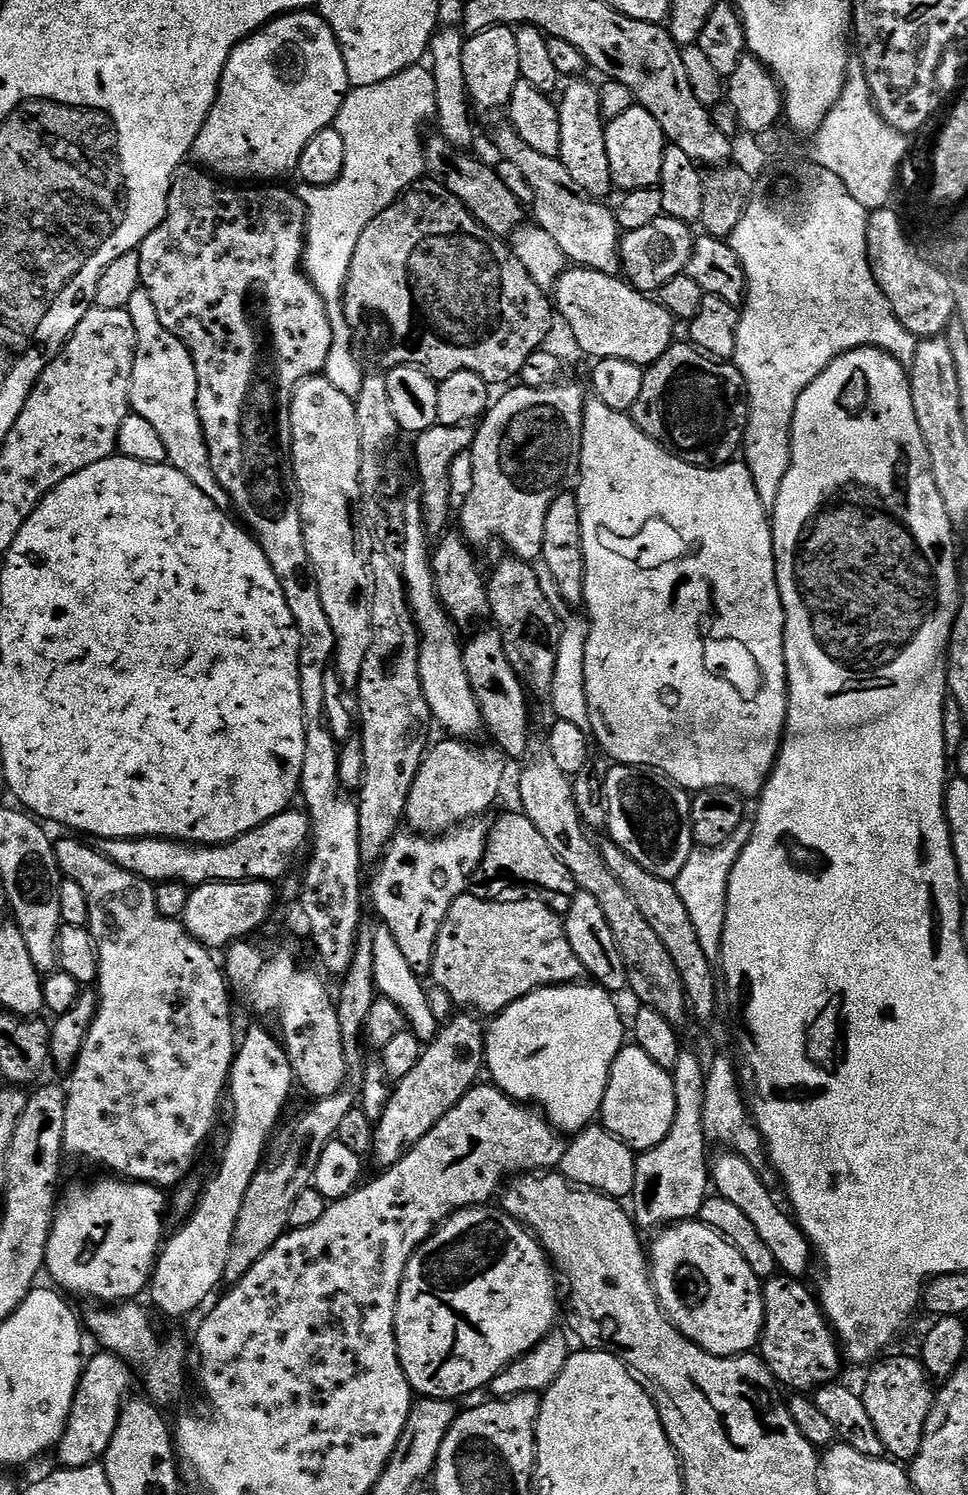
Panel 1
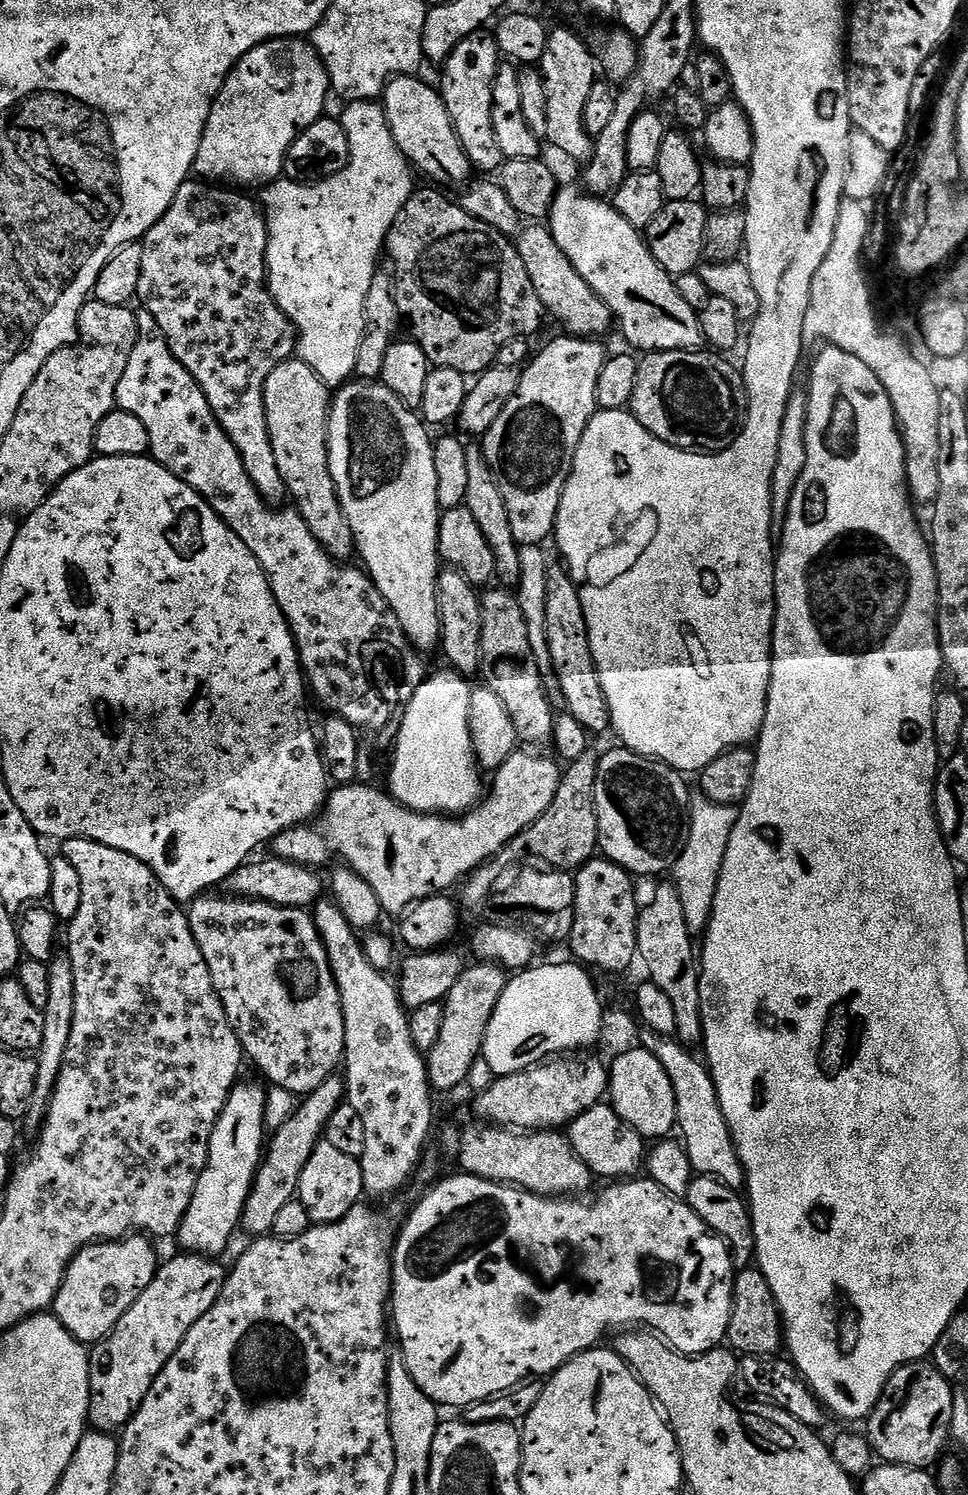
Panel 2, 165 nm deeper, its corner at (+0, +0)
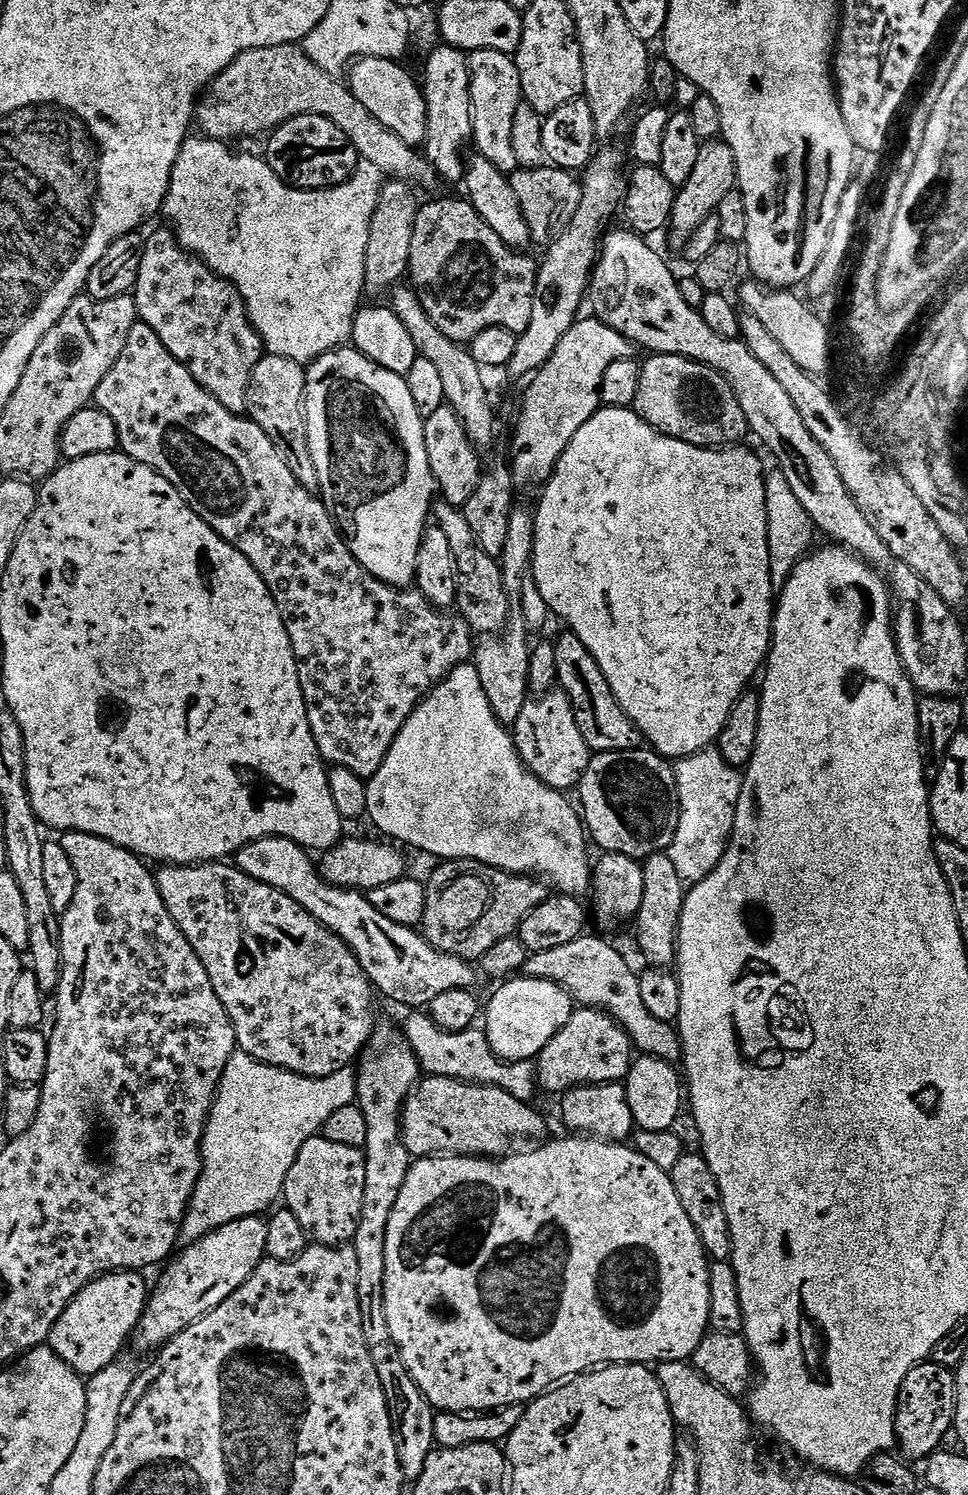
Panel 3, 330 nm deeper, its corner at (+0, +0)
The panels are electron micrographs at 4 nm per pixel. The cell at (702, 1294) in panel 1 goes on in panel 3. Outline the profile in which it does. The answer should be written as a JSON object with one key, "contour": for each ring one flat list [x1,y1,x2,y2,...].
{"contour":[[568,1134,568,1137,566,1137,566,1138,565,1138,565,1140,552,1140,552,1141,550,1141,550,1142,549,1142,549,1144,544,1144,544,1145,543,1145,543,1144,544,1144,544,1143,541,1143,541,1144,540,1144,540,1145,539,1145,539,1146,532,1146,532,1147,529,1147,529,1148,532,1148,532,1149,530,1149,530,1150,529,1150,529,1152,520,1152,520,1153,518,1153,518,1154,517,1154,517,1156,512,1156,512,1155,513,1155,513,1154,508,1154,508,1155,505,1155,505,1156,504,1156,504,1157,503,1157,503,1158,481,1158,481,1157,479,1157,479,1156,445,1156,445,1155,443,1155,443,1154,437,1154,437,1155,435,1155,435,1156,429,1156,429,1157,427,1157,427,1158,420,1158,420,1159,417,1159,417,1160,416,1160,416,1161,415,1161,415,1163,413,1163,413,1165,412,1165,412,1168,411,1168,411,1170,409,1170,409,1172,408,1172,408,1173,407,1173,407,1174,406,1174,406,1184,405,1184,405,1185,404,1185,404,1186,402,1186,402,1192,401,1192,401,1193,400,1193,400,1194,398,1194,398,1202,394,1202,394,1210,393,1210,393,1211,392,1211,392,1213,391,1213,391,1214,390,1214,390,1226,386,1226,386,1322,390,1322,390,1334,394,1334,394,1342,398,1342,398,1350,402,1350,402,1358,403,1358,403,1359,404,1359,404,1361,405,1361,405,1362,406,1362,406,1366,407,1366,407,1367,408,1367,408,1369,409,1369,409,1370,410,1370,410,1374,411,1374,411,1375,412,1375,412,1377,413,1377,413,1378,414,1378,414,1382,415,1382,415,1383,416,1383,416,1385,418,1385,418,1387,419,1387,419,1388,420,1388,420,1392,421,1392,421,1394,422,1394,422,1395,423,1395,423,1396,424,1396,424,1397,426,1397,426,1399,427,1399,427,1400,428,1400,428,1403,429,1403,429,1404,431,1404,431,1405,432,1405,432,1407,433,1407,433,1409,436,1409,436,1410,439,1410,439,1411,441,1411,441,1412,491,1412,491,1411,493,1411,493,1410,495,1410,495,1409,497,1409,497,1408,505,1408,505,1407,506,1407,506,1406,514,1406,514,1405,515,1405,515,1404,518,1404,518,1405,521,1405,521,1406,524,1406,524,1405,527,1405,527,1404,528,1404,528,1403,529,1403,529,1402,531,1402,531,1401,533,1401,533,1400,535,1400,535,1399,536,1399,536,1397,537,1397,537,1396,542,1396,542,1395,544,1395,544,1393,545,1393,545,1392,547,1392,547,1391,549,1391,549,1389,551,1389,551,1388,552,1388,552,1387,553,1387,553,1386,559,1386,559,1385,561,1385,561,1384,563,1384,563,1382,564,1382,564,1380,565,1380,565,1379,566,1379,566,1378,570,1378,570,1377,571,1377,571,1376,573,1376,573,1375,574,1375,574,1374,582,1374,582,1373,583,1373,583,1372,591,1372,591,1371,593,1371,593,1370,595,1370,595,1369,597,1369,597,1368,603,1368,603,1367,605,1367,605,1366,607,1366,607,1365,610,1365,610,1364,647,1364,647,1365,649,1365,649,1366,659,1366,659,1365,662,1365,662,1364,664,1364,664,1363,666,1363,666,1361,667,1361,667,1360,678,1360,678,1361,681,1361,681,1362,684,1362,684,1361,687,1361,687,1360,688,1360,688,1359,689,1359,689,1358,690,1358,690,1357,692,1357,692,1355,693,1355,693,1354,694,1354,694,1350,698,1350,698,1346,699,1346,699,1345,700,1345,700,1343,701,1343,701,1342,702,1342,702,1338,703,1338,703,1337,704,1337,704,1336,707,1336,707,1335,708,1335,708,1333,709,1333,709,1331,710,1331,710,1261,709,1261,709,1259,708,1259,708,1255,707,1255,707,1254,706,1254,706,1250,705,1250,705,1249,704,1249,704,1247,703,1247,703,1246,702,1246,702,1242,701,1242,701,1241,700,1241,700,1239,699,1239,699,1238,698,1238,698,1230,694,1230,694,1226,693,1226,693,1225,692,1225,692,1223,691,1223,691,1222,690,1222,690,1218,689,1218,689,1216,687,1216,687,1215,686,1215,686,1210,682,1210,682,1202,681,1202,681,1200,679,1200,679,1198,678,1198,678,1193,677,1193,677,1192,676,1192,676,1191,675,1191,675,1190,674,1190,674,1182,673,1182,673,1181,672,1181,672,1178,671,1178,671,1175,669,1175,669,1173,667,1173,667,1172,663,1172,663,1171,662,1171,662,1170,658,1170,658,1166,654,1166,654,1162,650,1162,650,1158,646,1158,646,1157,645,1157,645,1156,643,1156,643,1155,642,1155,642,1153,640,1153,640,1151,638,1151,638,1150,637,1150,637,1149,636,1149,636,1148,633,1148,633,1147,631,1147,631,1146,629,1146,629,1145,628,1145,628,1144,627,1144,627,1143,624,1143,624,1142,613,1142,613,1141,611,1141,611,1140,598,1140,598,1139,595,1139,595,1138,593,1138,593,1137,591,1137,591,1136,585,1136,585,1135,583,1135,583,1134]]}

